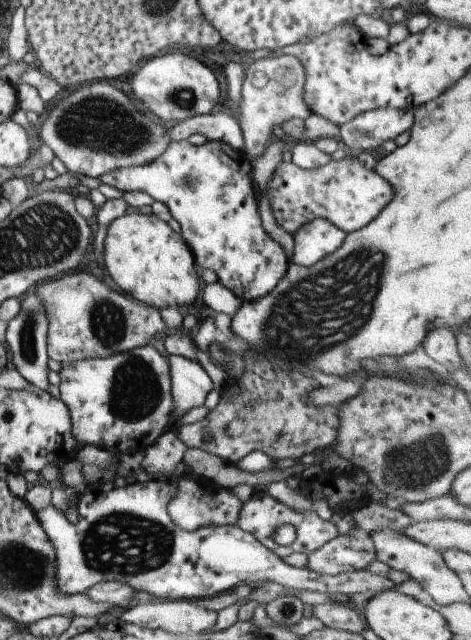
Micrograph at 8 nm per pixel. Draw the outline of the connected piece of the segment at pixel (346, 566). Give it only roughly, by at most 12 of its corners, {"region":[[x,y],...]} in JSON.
{"region":[[355,526],[307,557],[319,575],[361,571],[375,559],[369,534]]}

